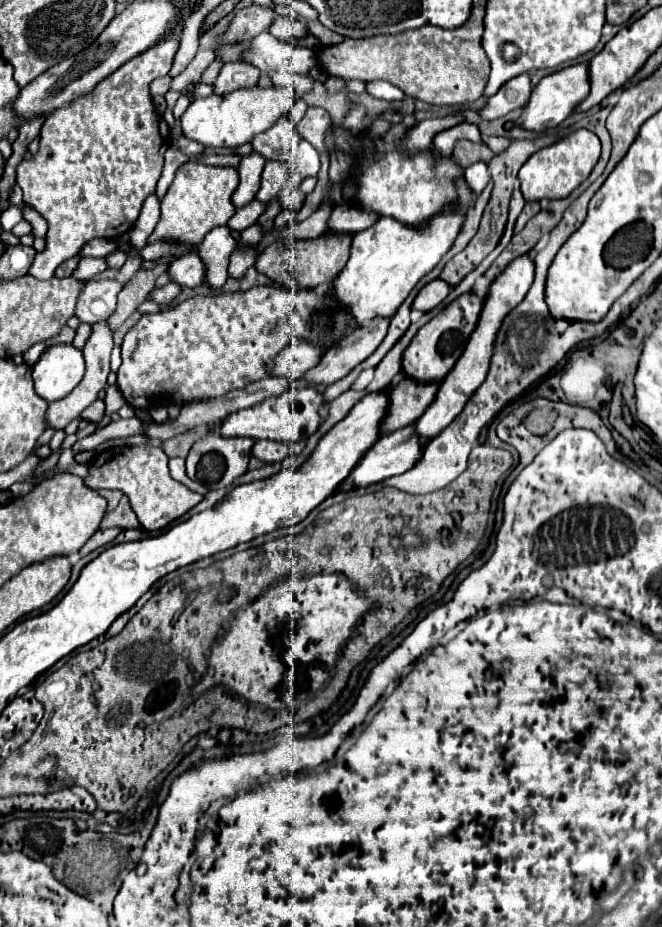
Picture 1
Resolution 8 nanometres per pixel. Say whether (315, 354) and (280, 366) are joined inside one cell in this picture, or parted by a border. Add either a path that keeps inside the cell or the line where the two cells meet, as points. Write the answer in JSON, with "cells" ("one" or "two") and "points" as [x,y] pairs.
{"cells":"one","points":[[290,353]]}

